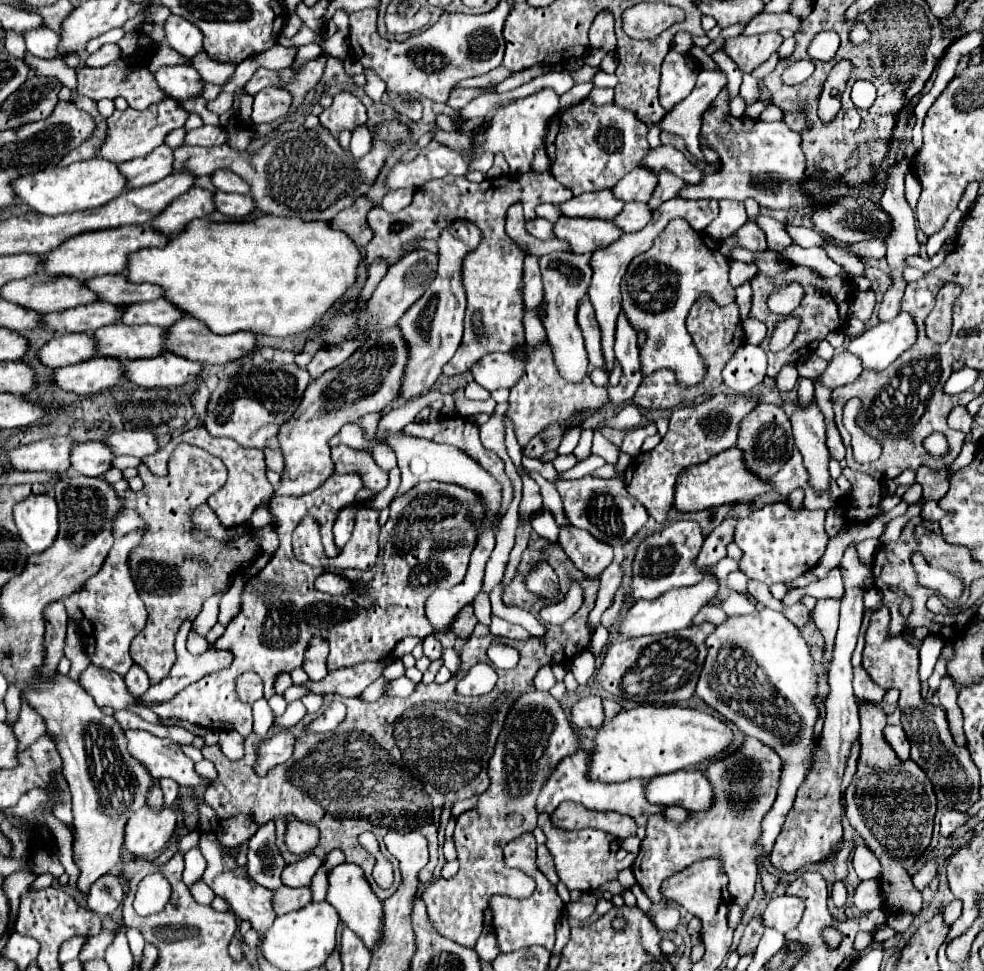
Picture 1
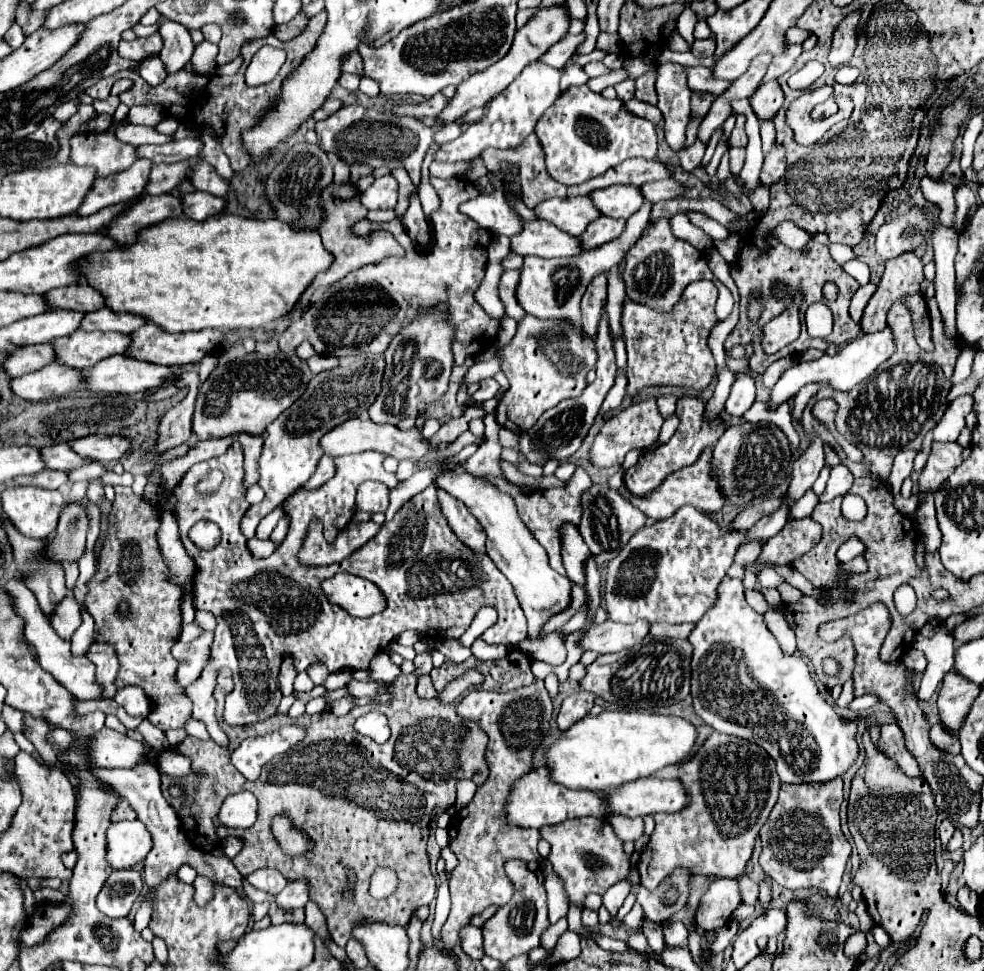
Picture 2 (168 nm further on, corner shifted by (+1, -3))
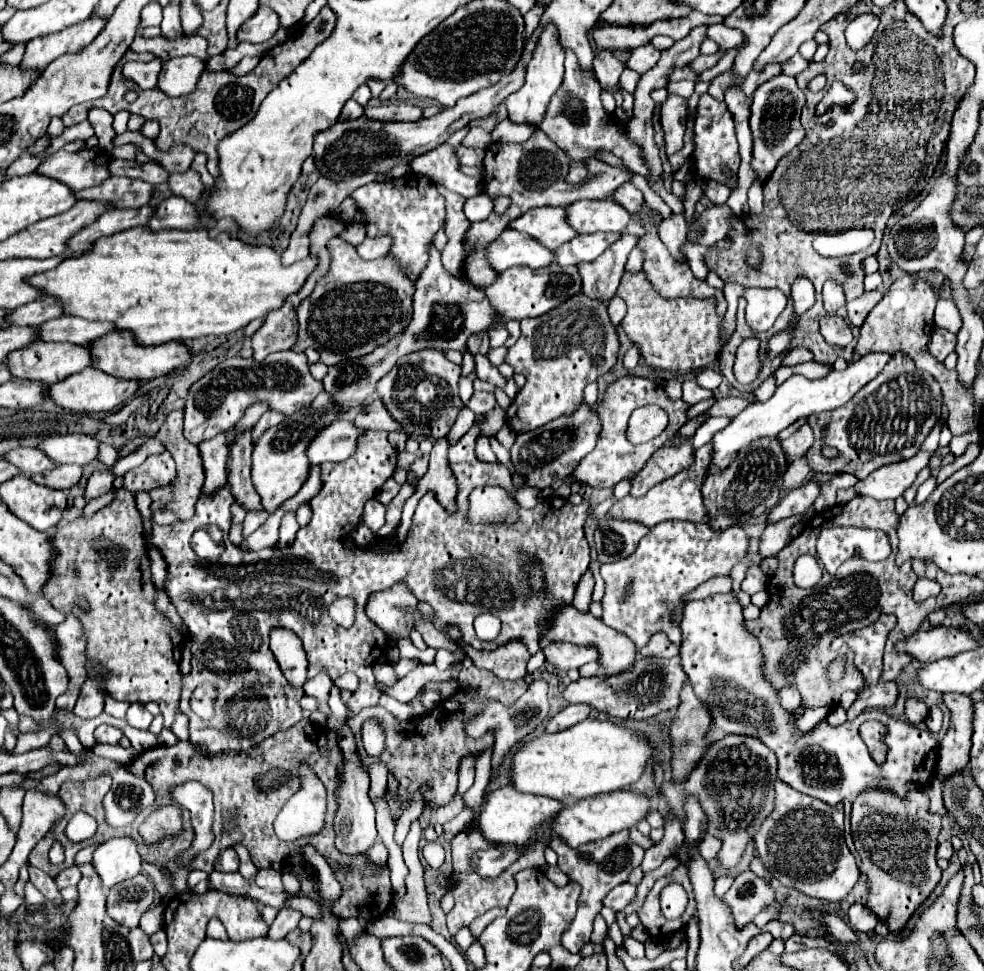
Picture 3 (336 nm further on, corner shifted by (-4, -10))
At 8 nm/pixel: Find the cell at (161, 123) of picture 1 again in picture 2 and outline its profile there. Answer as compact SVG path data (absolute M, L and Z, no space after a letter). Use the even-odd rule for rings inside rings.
M114 121L106 131L100 133L78 133L72 137L70 145L70 161L74 165L90 165L98 171L98 177L106 177L110 173L128 169L138 155L134 153L134 145L122 143L116 139L116 129L128 125L128 121Z

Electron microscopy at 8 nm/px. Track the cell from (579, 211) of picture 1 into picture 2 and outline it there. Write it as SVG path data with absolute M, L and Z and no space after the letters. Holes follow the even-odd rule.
M588 195L584 197L566 197L566 199L548 199L534 207L538 219L546 219L570 235L582 235L590 221L598 219L600 213L594 209L594 203Z

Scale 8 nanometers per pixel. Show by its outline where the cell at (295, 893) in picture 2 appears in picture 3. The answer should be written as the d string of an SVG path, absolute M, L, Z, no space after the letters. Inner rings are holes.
M283 910L283 912L279 912L277 914L277 918L275 918L275 922L271 924L271 928L269 928L269 938L271 940L281 940L281 938L285 938L291 930L295 930L297 928L297 922L301 920L301 912L297 912L297 910Z

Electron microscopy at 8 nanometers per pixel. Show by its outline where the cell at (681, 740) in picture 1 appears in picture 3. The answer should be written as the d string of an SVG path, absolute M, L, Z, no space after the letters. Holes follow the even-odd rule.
M587 718L563 732L543 734L525 742L511 758L509 786L525 794L575 804L575 800L615 792L633 784L651 760L653 748L637 732L615 726L607 720Z

